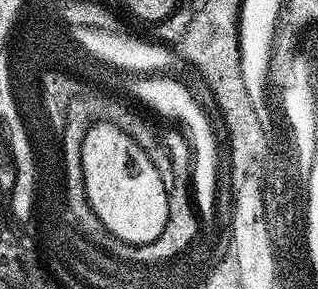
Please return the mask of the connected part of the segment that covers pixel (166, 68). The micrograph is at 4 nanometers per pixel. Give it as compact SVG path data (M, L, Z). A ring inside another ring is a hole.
M82 29L77 32L77 36L78 41L83 42L83 45L86 45L87 49L90 49L92 53L99 54L99 57L107 58L112 70L119 72L120 69L123 73L129 73L128 75L174 75L181 84L184 84L189 89L195 102L200 105L209 118L215 119L220 116L221 112L217 99L214 98L214 93L210 90L209 84L206 83L198 70L192 68L187 61L181 59L178 52L172 51L166 44L160 43L155 39L142 41L139 37L130 37L125 31L119 31L116 35L111 36L111 34L96 33L88 31L88 29Z

